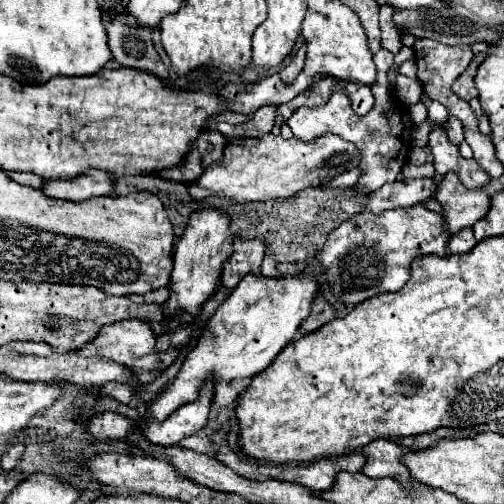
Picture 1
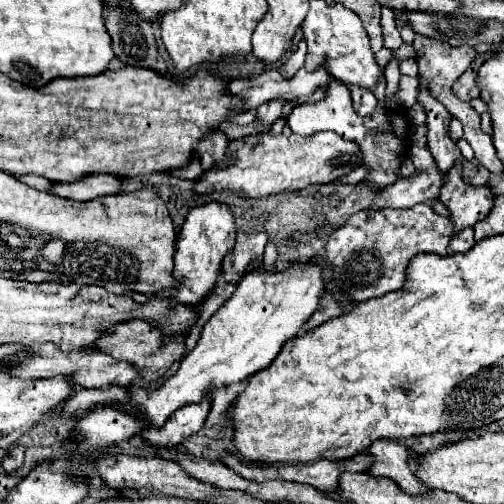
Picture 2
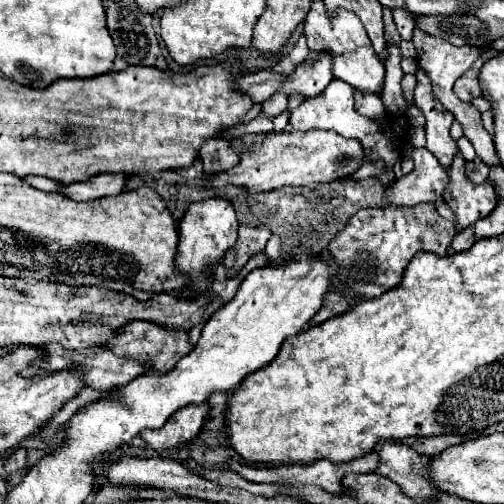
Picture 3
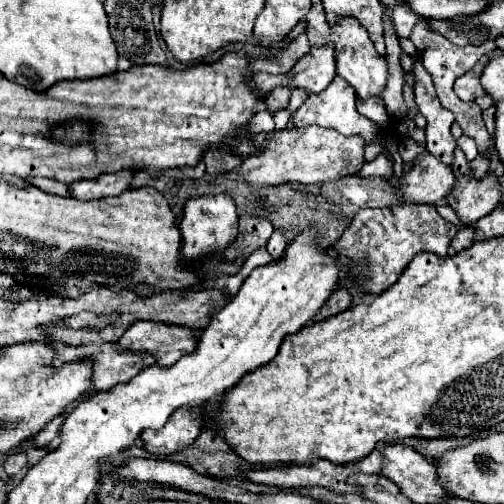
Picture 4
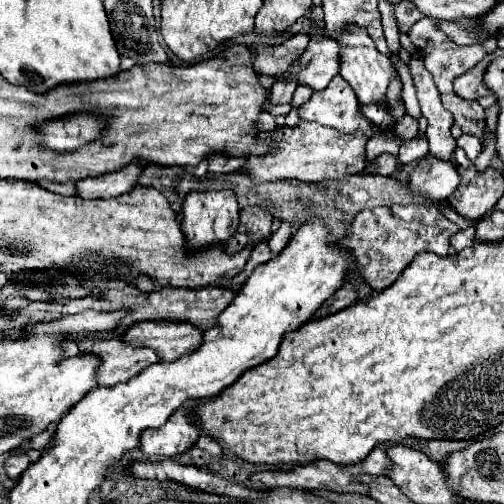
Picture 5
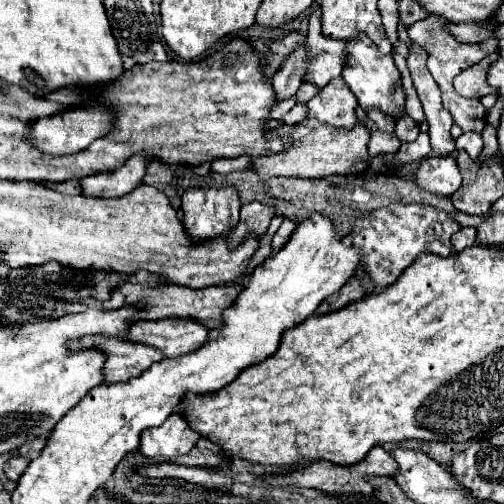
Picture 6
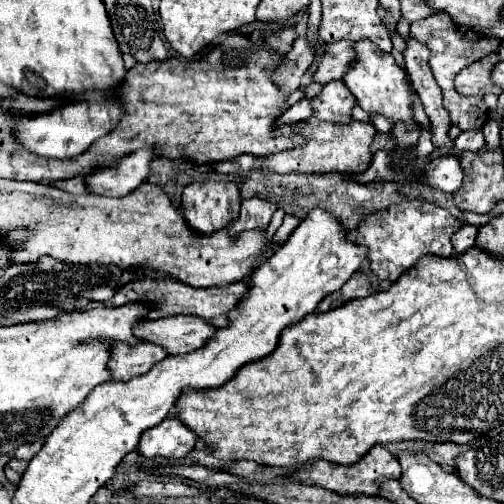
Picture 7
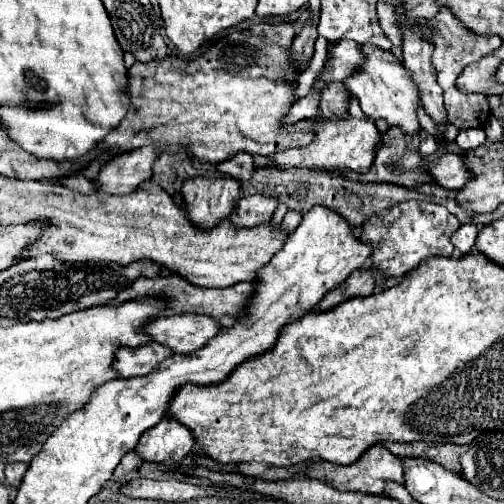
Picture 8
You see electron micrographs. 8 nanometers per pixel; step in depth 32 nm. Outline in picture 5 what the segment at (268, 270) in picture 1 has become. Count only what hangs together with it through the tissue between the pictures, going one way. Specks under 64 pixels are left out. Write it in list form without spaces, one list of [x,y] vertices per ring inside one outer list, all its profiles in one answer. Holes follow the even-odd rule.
[[[282,224],[282,226],[272,234],[272,238],[268,240],[268,248],[270,248],[270,252],[272,252],[274,256],[278,256],[278,254],[284,250],[284,246],[288,244],[290,234],[292,234],[292,228],[288,228],[288,224]]]

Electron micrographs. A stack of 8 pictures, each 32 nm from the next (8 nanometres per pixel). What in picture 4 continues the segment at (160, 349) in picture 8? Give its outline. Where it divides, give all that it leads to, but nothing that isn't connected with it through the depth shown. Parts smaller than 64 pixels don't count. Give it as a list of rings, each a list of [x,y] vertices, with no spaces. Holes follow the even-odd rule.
[[[54,342],[52,348],[56,352],[54,360],[52,360],[54,368],[58,368],[58,366],[70,362],[70,360],[88,360],[92,364],[92,384],[94,384],[94,390],[110,390],[116,384],[130,382],[136,374],[140,374],[144,368],[148,368],[148,366],[154,364],[154,356],[152,354],[130,354],[130,352],[126,354],[126,352],[118,352],[118,348],[116,348],[114,342],[86,344],[86,346],[80,346],[80,348]]]

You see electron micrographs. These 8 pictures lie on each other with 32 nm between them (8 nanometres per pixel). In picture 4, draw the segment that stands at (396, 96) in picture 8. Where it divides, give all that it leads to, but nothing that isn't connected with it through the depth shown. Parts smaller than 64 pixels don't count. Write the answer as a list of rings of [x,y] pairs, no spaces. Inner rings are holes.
[[[312,4],[312,10],[306,16],[306,36],[310,46],[324,46],[332,44],[336,50],[336,76],[344,78],[360,98],[380,96],[386,86],[388,66],[386,58],[374,50],[372,40],[368,38],[366,28],[354,16],[342,16],[334,26],[328,24],[322,4]]]

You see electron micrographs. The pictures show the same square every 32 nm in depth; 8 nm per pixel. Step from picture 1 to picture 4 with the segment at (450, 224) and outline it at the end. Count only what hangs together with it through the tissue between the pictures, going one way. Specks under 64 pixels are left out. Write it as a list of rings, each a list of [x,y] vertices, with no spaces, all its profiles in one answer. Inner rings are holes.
[[[460,148],[456,150],[452,160],[452,172],[456,176],[456,184],[446,200],[464,226],[472,226],[478,218],[486,216],[500,204],[502,194],[498,180],[488,174],[484,180],[476,182]]]

